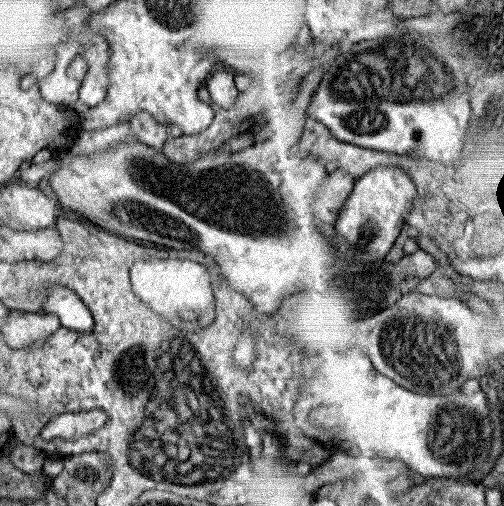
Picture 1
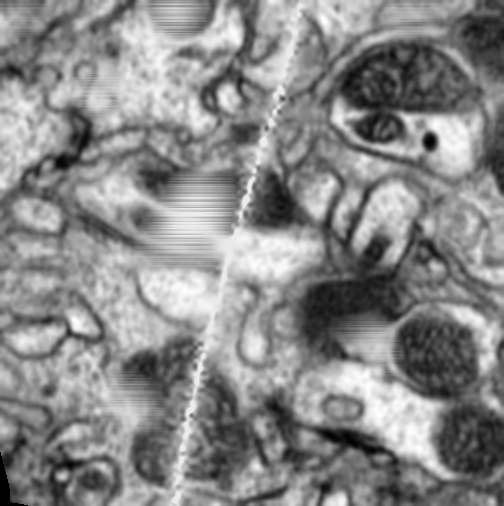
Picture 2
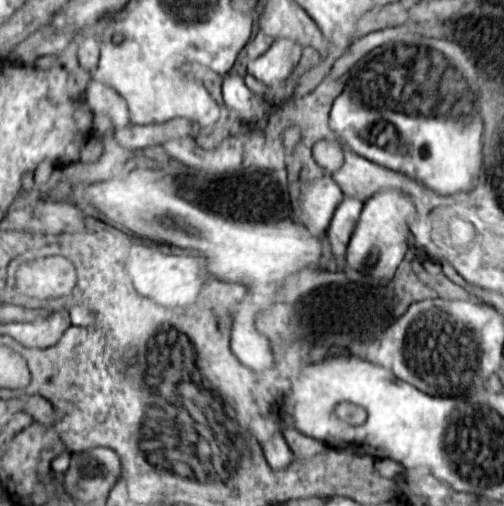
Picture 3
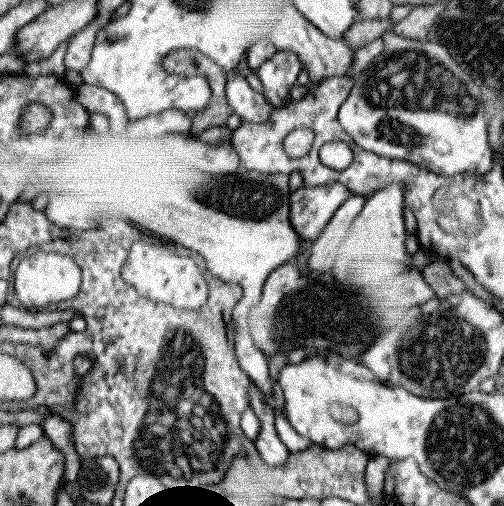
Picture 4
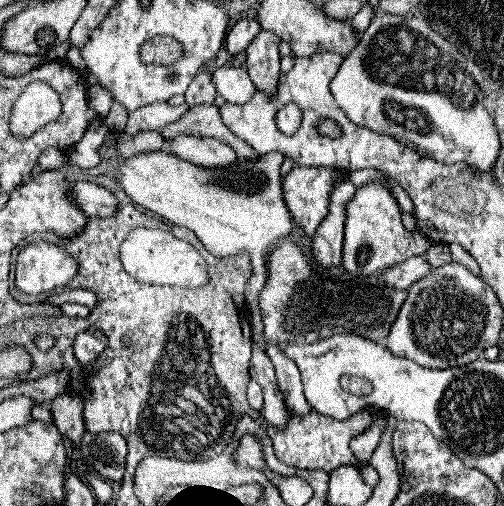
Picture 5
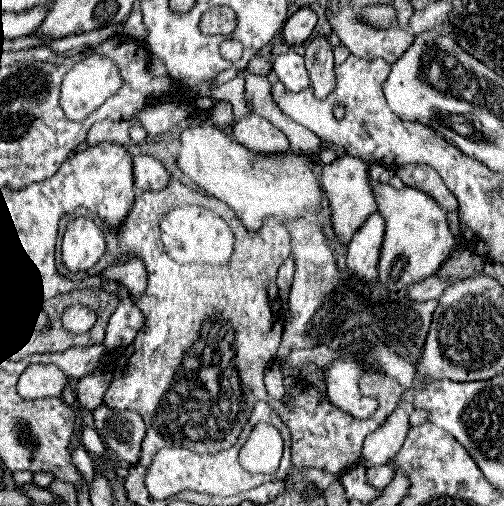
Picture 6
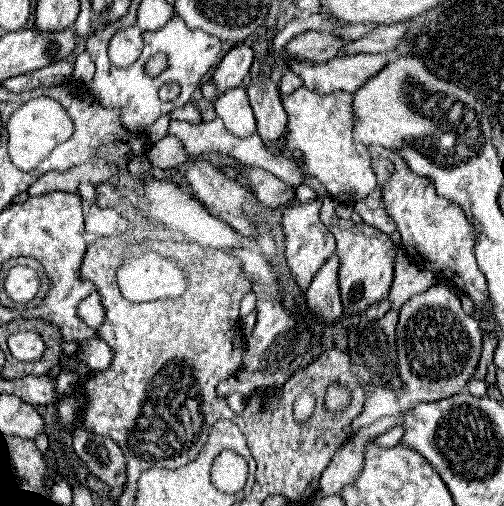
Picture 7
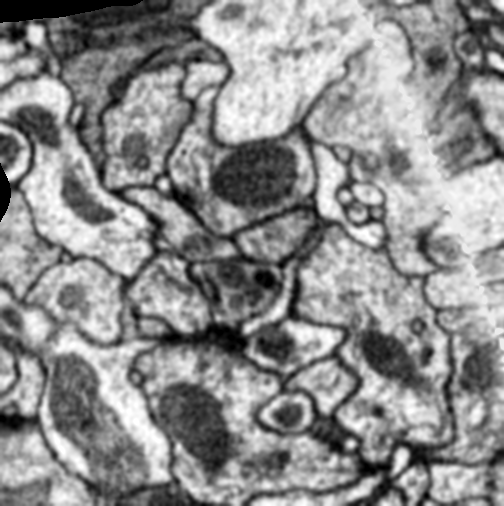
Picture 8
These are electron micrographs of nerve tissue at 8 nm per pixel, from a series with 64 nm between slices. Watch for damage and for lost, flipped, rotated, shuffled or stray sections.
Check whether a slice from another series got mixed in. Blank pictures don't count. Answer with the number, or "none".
8

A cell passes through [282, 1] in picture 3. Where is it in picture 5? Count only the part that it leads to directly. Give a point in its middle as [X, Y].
[298, 22]

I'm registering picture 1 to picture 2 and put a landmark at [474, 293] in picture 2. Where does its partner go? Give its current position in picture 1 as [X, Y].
[460, 288]

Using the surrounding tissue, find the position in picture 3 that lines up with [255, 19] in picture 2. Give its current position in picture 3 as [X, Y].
[259, 11]

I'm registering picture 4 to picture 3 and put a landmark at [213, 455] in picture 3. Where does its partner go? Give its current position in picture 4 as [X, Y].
[204, 455]

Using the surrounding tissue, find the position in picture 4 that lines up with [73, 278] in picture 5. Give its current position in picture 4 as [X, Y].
[71, 293]

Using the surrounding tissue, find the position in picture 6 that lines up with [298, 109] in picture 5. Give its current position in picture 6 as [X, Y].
[348, 101]

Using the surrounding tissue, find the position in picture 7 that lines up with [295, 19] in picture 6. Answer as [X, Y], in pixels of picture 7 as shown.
[234, 52]

